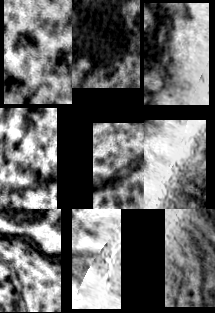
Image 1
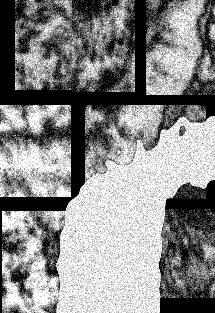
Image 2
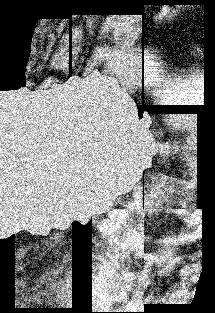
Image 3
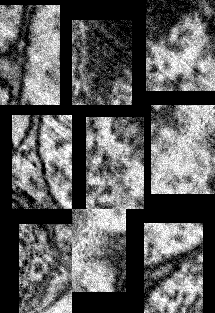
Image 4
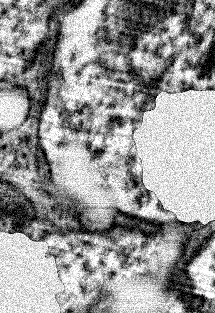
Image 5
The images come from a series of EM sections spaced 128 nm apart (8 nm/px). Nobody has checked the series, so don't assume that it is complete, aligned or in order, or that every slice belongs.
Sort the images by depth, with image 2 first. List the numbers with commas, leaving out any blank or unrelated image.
2, 1, 3, 4, 5

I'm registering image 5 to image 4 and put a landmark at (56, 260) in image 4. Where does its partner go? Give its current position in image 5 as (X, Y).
(39, 221)

